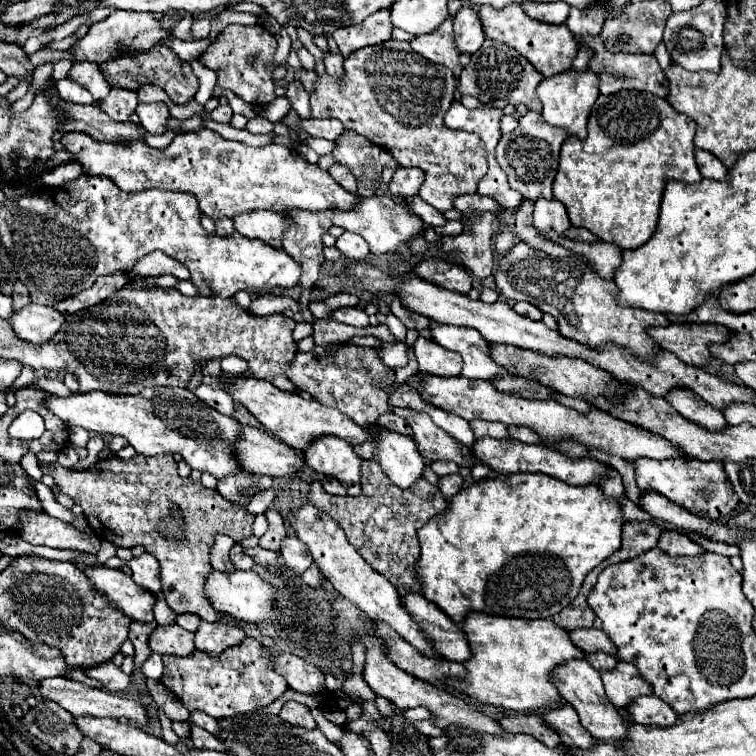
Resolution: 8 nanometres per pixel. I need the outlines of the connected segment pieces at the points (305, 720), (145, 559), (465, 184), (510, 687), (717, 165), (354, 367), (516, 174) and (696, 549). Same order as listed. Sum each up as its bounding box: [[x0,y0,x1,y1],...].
[[279,702,317,730],[129,552,161,594],[311,40,487,212],[447,612,585,712],[695,150,727,180],[289,344,395,426],[497,110,567,200],[659,532,707,556]]

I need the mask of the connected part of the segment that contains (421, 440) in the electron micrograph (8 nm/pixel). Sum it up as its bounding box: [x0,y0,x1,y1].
[393,408,467,466]

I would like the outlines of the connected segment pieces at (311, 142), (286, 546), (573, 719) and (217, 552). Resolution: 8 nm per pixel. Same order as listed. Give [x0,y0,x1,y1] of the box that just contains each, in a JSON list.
[[302,136,335,156],[281,534,313,574],[543,704,597,750],[211,536,237,572]]

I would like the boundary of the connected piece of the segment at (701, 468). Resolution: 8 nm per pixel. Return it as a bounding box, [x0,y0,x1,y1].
[635,460,739,518]

